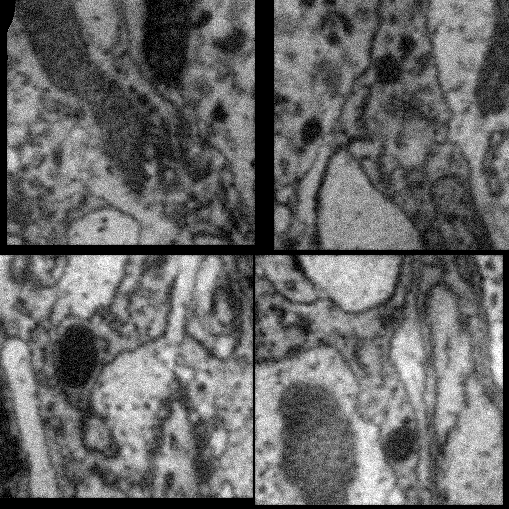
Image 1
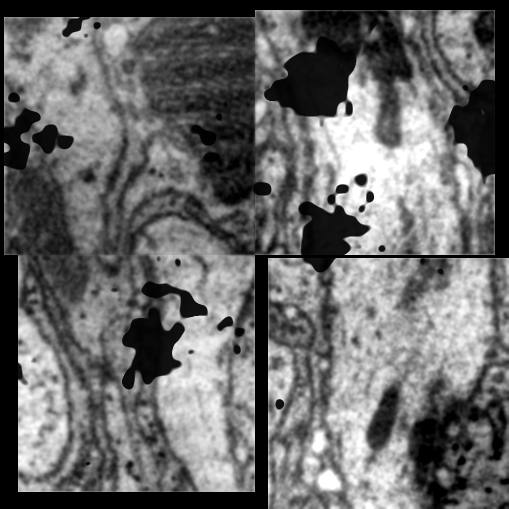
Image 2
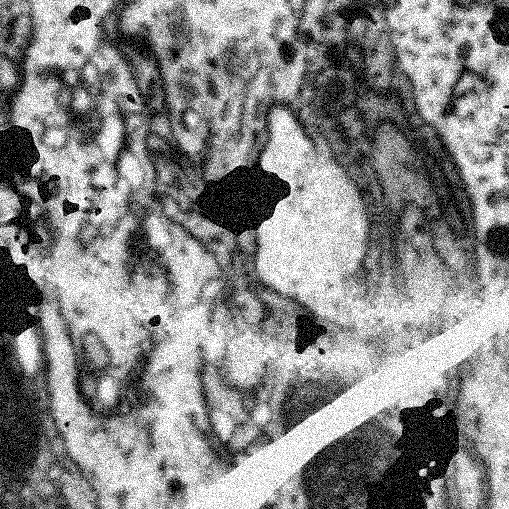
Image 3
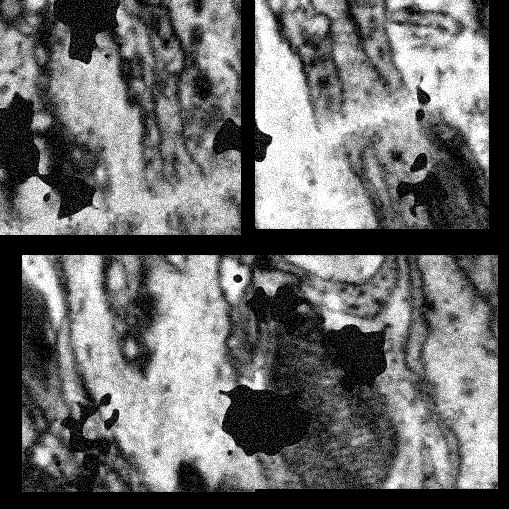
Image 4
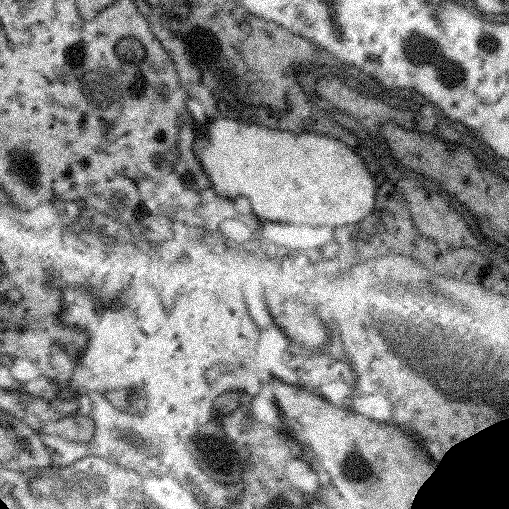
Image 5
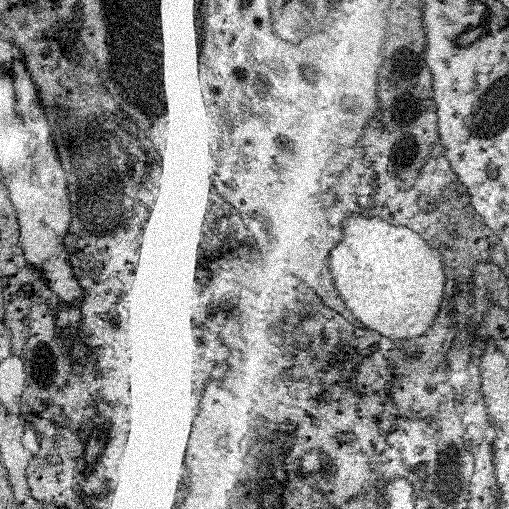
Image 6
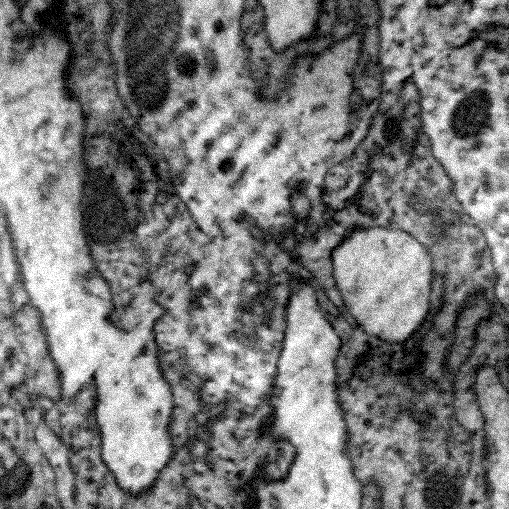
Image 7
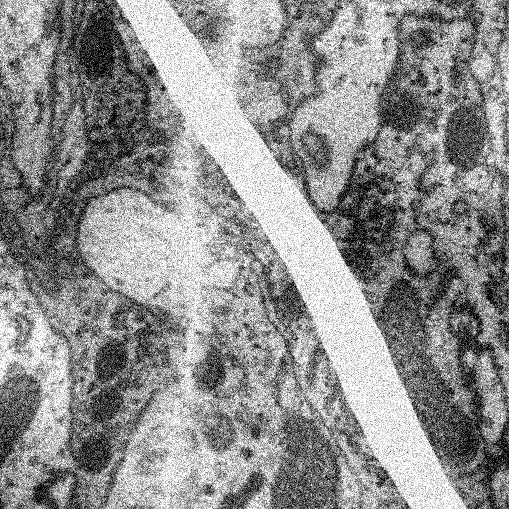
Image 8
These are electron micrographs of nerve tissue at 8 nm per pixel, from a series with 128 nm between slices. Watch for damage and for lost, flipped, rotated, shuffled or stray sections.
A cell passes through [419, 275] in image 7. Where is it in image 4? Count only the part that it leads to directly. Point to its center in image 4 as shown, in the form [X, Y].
[310, 209]

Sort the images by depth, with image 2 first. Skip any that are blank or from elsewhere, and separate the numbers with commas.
2, 4, 3, 5, 1, 8, 6, 7

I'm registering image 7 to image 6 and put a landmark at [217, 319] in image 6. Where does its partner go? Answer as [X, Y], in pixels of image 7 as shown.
[206, 295]

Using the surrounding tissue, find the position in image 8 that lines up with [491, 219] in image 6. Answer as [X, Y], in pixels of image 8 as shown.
[28, 287]

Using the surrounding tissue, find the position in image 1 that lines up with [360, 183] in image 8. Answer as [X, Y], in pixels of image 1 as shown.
[171, 312]

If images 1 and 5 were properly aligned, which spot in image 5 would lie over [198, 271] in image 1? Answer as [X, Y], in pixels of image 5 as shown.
[252, 317]

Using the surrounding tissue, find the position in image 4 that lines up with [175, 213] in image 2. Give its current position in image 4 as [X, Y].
[344, 275]

